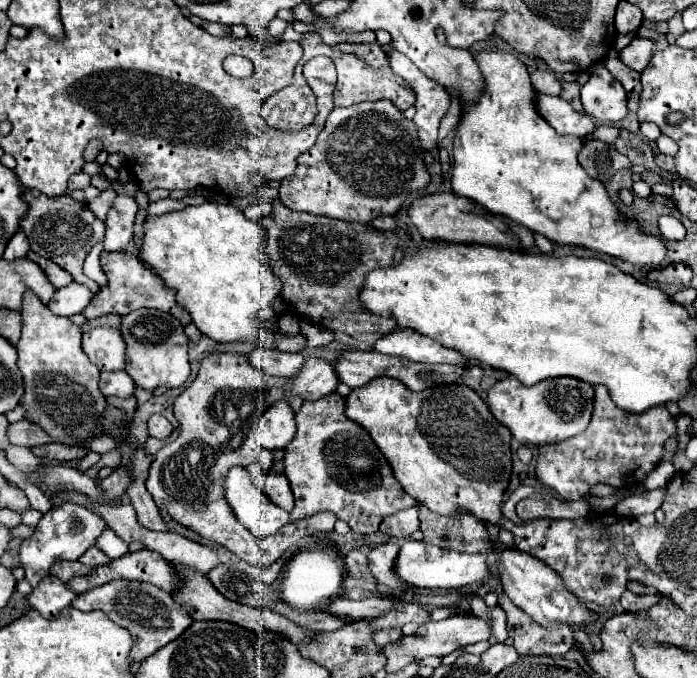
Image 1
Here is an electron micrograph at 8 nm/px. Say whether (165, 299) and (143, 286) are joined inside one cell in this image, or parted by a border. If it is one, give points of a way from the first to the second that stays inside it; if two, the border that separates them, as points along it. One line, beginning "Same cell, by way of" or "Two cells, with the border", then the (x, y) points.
Same cell, by way of (154, 291)

